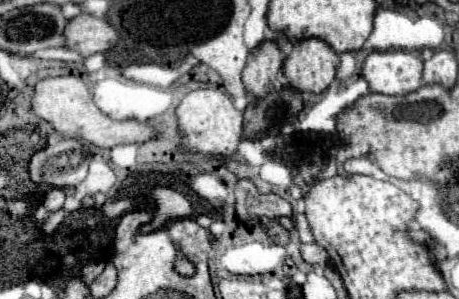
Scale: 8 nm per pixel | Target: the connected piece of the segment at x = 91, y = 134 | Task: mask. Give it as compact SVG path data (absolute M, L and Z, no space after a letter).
M57 76L41 80L35 86L35 98L33 98L33 112L47 120L59 134L81 138L89 144L95 144L99 148L113 148L117 144L129 144L129 142L149 142L157 136L155 128L147 122L139 120L113 120L107 114L103 114L95 102L89 86L79 76Z

